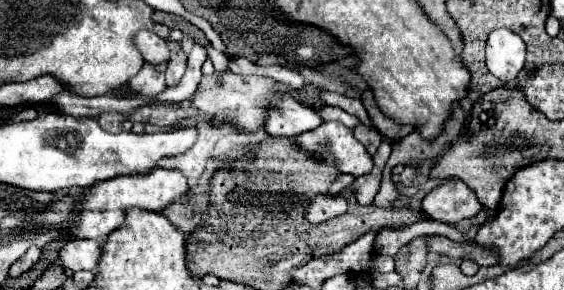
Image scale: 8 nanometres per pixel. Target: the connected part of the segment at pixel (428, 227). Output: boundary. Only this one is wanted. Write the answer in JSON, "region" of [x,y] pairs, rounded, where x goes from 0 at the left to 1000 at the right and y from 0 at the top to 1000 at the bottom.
{"region":[[[757,759],[750,772],[732,772],[732,779],[722,779],[722,786],[672,800],[668,828],[665,828],[665,869],[683,876],[683,883],[700,883],[711,848],[725,841],[739,814],[757,814],[757,807],[785,807],[785,814],[807,828],[807,834],[821,828],[817,800],[803,772],[782,772],[782,766],[771,766],[771,759]]]}

